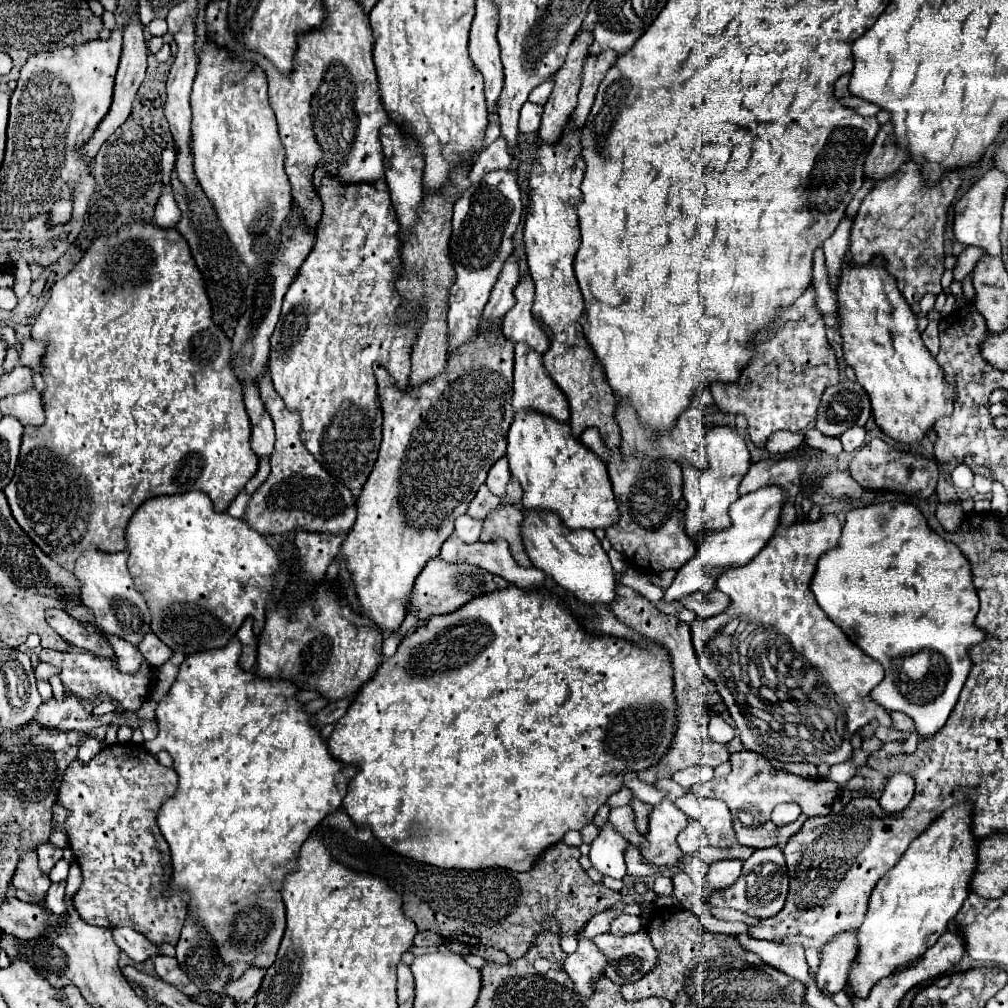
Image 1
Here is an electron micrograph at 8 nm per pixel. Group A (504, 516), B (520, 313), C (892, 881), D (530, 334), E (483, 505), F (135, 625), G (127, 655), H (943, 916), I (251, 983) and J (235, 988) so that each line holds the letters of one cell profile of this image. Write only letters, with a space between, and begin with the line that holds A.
A
B D
C H
E
F
G
I J

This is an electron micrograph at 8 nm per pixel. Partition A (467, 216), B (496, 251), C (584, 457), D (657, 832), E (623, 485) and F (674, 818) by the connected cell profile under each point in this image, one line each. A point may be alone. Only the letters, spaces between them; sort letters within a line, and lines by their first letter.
A B
C
D F
E

